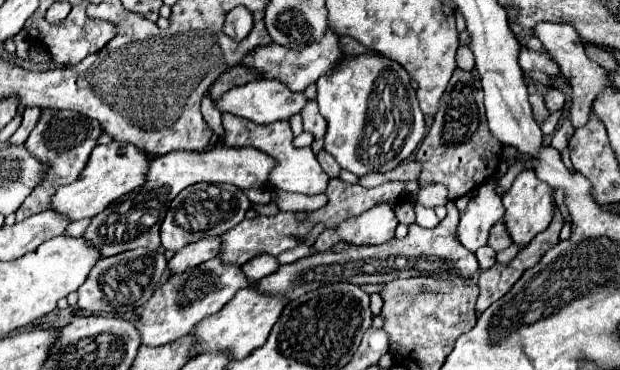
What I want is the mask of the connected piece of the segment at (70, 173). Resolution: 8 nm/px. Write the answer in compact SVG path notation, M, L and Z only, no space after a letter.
M44 109L38 119L34 131L26 139L26 149L38 157L38 161L46 167L44 179L34 187L34 191L24 199L24 203L16 211L16 221L24 221L36 213L42 213L50 207L52 195L60 185L68 185L78 179L80 171L86 167L92 149L98 145L98 137L102 135L102 127L96 119L88 119L78 111L50 111Z

